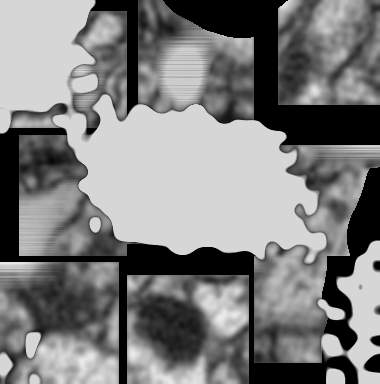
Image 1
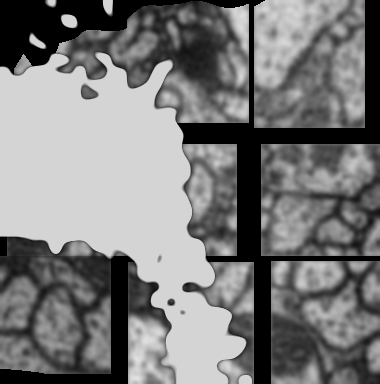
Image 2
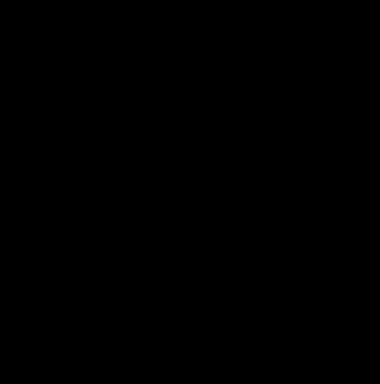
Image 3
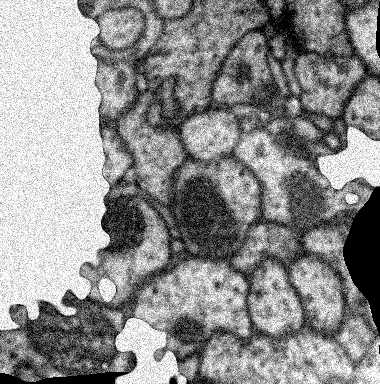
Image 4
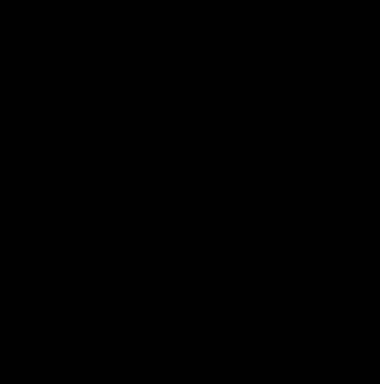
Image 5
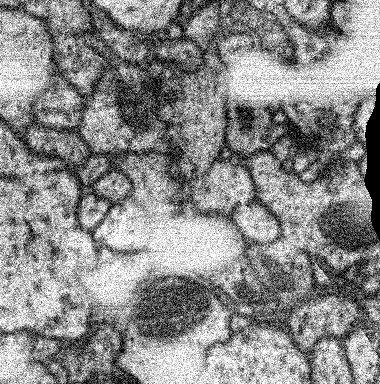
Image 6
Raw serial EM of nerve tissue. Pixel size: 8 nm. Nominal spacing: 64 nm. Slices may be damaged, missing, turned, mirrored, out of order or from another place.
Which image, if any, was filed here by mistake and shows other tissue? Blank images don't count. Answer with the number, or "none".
none

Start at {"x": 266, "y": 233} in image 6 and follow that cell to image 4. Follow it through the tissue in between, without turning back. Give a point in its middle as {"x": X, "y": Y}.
{"x": 211, "y": 134}

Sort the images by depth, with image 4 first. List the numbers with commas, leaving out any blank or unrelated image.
4, 2, 1, 6

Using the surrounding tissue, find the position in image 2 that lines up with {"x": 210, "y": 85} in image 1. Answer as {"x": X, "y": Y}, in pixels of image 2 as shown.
{"x": 230, "y": 118}

